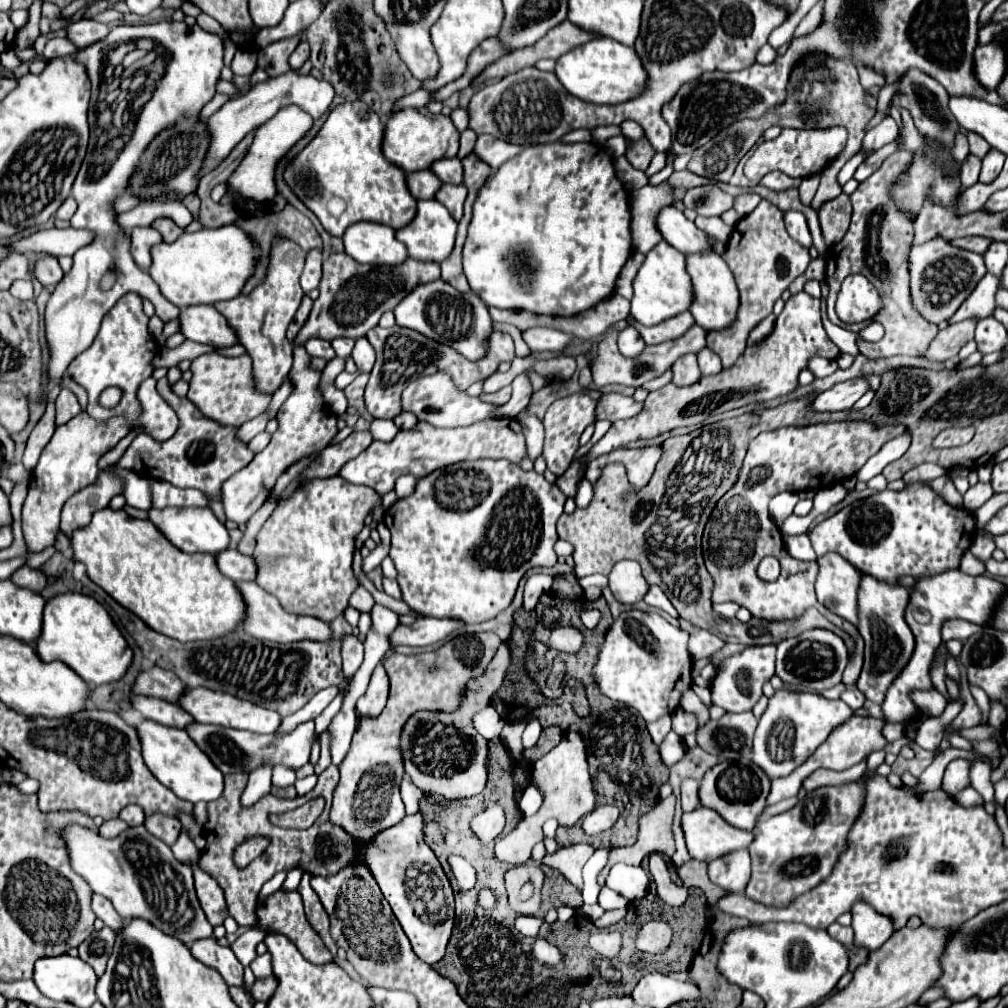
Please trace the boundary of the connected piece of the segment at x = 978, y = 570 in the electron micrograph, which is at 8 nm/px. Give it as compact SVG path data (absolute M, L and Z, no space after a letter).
M968 551L968 553L962 557L960 571L968 573L968 575L984 575L984 573L986 573L986 565L984 565L984 561L980 561L978 557L974 557L974 555Z

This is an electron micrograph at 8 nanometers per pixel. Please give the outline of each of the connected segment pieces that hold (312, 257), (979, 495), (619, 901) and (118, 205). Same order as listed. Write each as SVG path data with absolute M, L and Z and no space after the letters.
M312 249L306 257L306 267L304 267L304 273L300 277L300 283L302 283L302 289L304 293L316 289L320 285L320 279L322 279L322 251L318 249Z
M978 481L974 487L970 487L970 489L964 493L964 509L976 511L976 509L982 507L992 495L994 495L994 491L992 491L990 483Z
M602 887L600 895L598 895L598 905L602 909L626 909L628 907L628 899L624 899L622 895L618 895L616 891L608 889L608 887Z
M120 195L116 201L114 201L114 209L116 209L116 213L124 213L124 211L128 211L128 209L132 209L132 207L136 207L138 205L138 199L134 199L132 195Z

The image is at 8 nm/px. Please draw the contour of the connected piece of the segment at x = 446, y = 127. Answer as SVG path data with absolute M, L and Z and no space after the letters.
M426 107L398 109L392 111L386 121L386 131L382 137L382 153L390 163L398 165L406 173L428 169L434 161L454 157L458 153L458 131L450 117L442 113L432 115L428 113Z

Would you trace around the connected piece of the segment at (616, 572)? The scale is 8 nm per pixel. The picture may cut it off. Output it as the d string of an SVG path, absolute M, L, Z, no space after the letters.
M629 559L619 561L614 565L608 575L608 586L622 603L642 601L649 588L640 565Z

